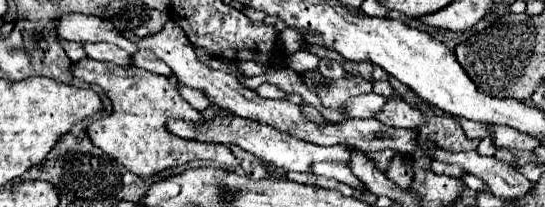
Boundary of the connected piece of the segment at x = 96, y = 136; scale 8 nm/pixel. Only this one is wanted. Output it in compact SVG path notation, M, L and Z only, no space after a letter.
M91 59L75 61L71 65L71 73L85 83L101 83L101 87L107 89L105 93L113 103L111 115L87 127L87 135L91 135L91 143L95 143L95 147L103 149L107 155L123 163L123 167L137 173L139 177L145 179L175 163L187 163L195 159L211 159L211 161L219 161L219 165L225 167L237 167L237 159L227 145L195 143L189 139L179 139L177 135L165 129L165 121L169 117L181 117L195 123L201 121L201 113L193 109L179 95L179 91L167 81L167 77L137 67L119 67L115 63L101 63Z

